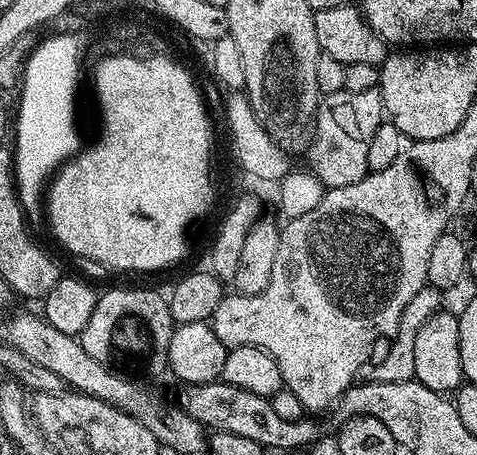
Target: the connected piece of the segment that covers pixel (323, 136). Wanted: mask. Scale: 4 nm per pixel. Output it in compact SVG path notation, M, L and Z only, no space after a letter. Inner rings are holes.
M344 89L325 95L319 101L312 127L312 141L308 146L308 166L323 186L335 190L356 184L366 177L370 170L368 148L372 145L372 136L376 136L376 128L383 121L384 107L382 91L379 89L368 92L348 92Z

